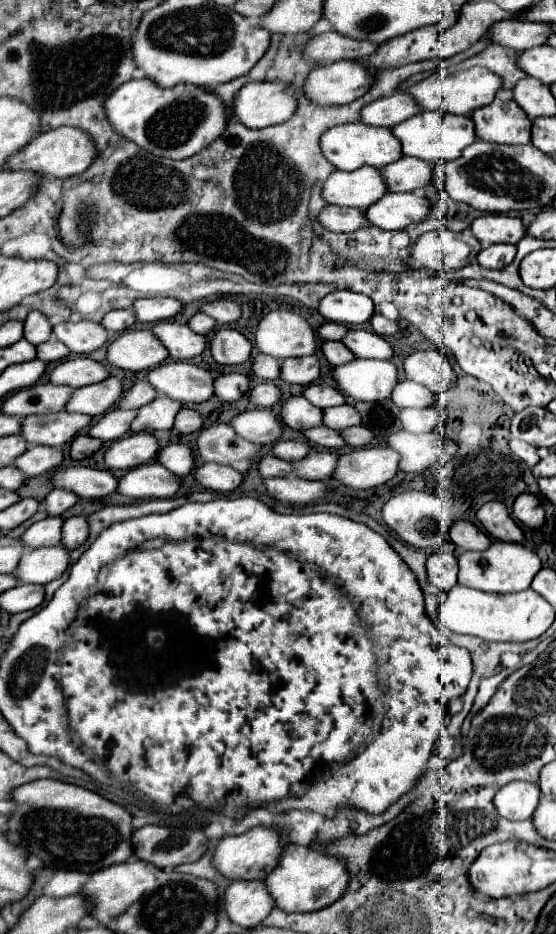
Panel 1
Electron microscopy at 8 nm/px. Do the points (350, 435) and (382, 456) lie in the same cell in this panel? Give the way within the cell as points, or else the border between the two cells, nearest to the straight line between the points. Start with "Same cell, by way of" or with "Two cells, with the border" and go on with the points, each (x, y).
Two cells, with the border (352, 448), (366, 447), (372, 443), (375, 443)

